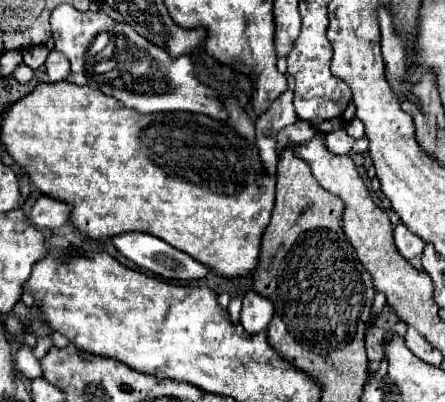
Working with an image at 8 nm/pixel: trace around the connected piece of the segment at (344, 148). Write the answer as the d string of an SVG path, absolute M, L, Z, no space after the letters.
M338 129L326 135L326 149L334 155L348 155L352 151L354 139L346 133L346 129Z

